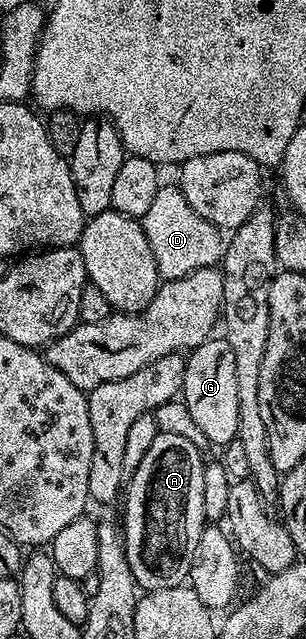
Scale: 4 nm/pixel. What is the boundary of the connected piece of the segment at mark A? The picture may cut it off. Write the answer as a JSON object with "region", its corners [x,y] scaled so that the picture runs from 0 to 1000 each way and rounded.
{"region":[[[526,674],[477,704],[448,737],[415,751],[399,775],[399,833],[448,920],[474,926],[556,922],[614,906],[647,840],[673,823],[660,803],[670,723],[670,714],[608,684]]]}

